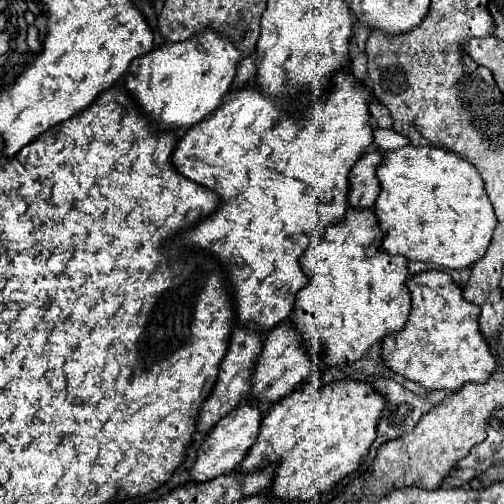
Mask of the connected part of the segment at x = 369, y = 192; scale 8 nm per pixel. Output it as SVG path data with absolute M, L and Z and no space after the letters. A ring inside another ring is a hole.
M375 150L365 154L357 164L351 168L351 190L349 190L349 206L353 208L373 208L381 184L377 180L377 166L385 158L385 150Z

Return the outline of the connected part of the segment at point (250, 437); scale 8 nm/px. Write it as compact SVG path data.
M241 404L233 412L223 416L215 424L215 428L207 436L207 440L201 444L201 448L197 452L199 454L197 462L191 470L191 478L195 482L205 482L205 480L211 480L215 476L221 476L221 474L227 474L227 472L235 470L243 462L243 458L247 456L249 448L255 444L261 420L263 420L263 412L257 404Z

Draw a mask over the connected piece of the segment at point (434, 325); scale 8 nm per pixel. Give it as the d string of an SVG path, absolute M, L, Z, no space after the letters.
M429 270L409 278L413 306L403 330L383 340L383 362L397 374L429 390L457 390L465 382L487 382L497 370L497 356L479 330L479 308L463 298L461 288L447 272Z

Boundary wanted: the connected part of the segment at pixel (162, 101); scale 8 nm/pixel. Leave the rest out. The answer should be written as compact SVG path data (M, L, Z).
M205 32L205 36L193 36L193 40L177 44L165 42L135 58L123 78L123 86L161 130L187 130L219 108L221 98L231 88L239 60L241 52L233 48L227 36Z

